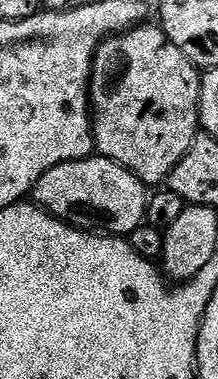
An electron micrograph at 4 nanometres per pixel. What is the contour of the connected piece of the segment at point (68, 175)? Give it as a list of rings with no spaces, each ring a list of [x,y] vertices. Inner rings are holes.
[[[98,154],[53,166],[53,170],[41,174],[33,189],[34,203],[58,220],[76,228],[124,238],[145,224],[148,195],[148,185],[140,182],[130,170]]]

